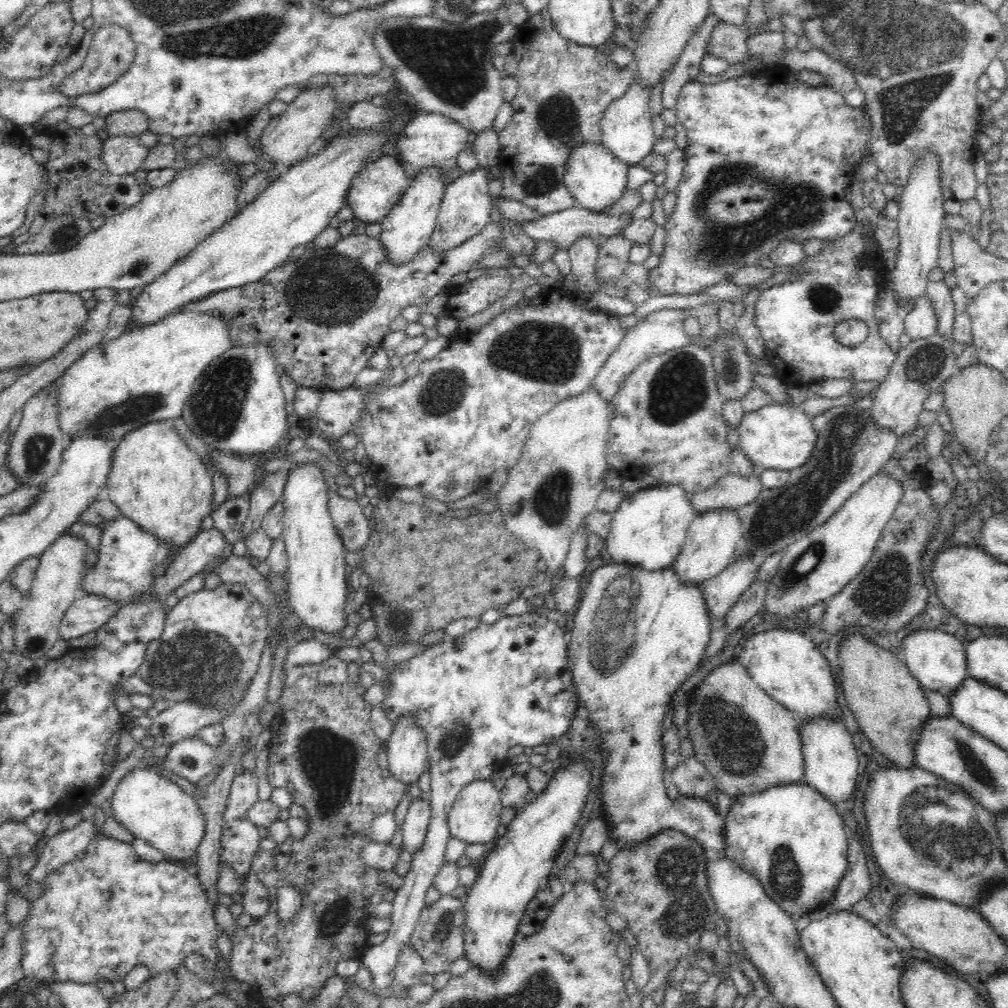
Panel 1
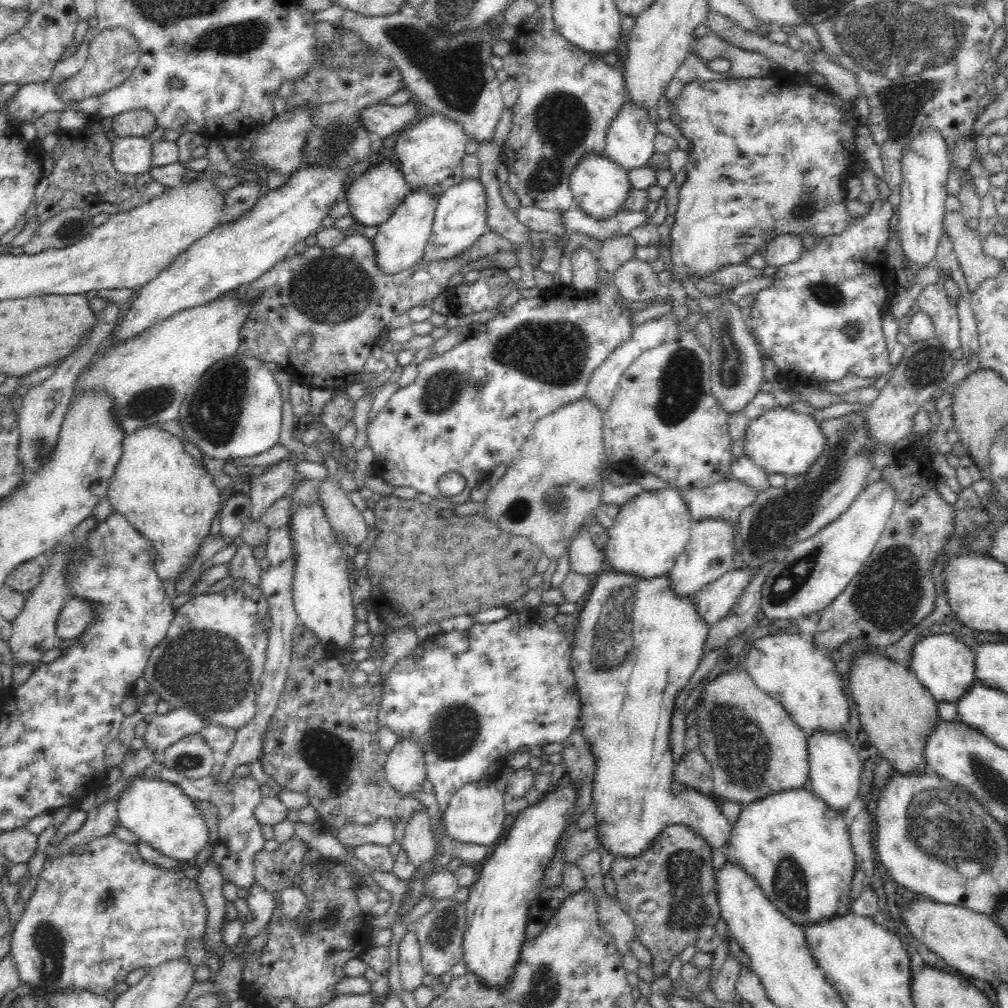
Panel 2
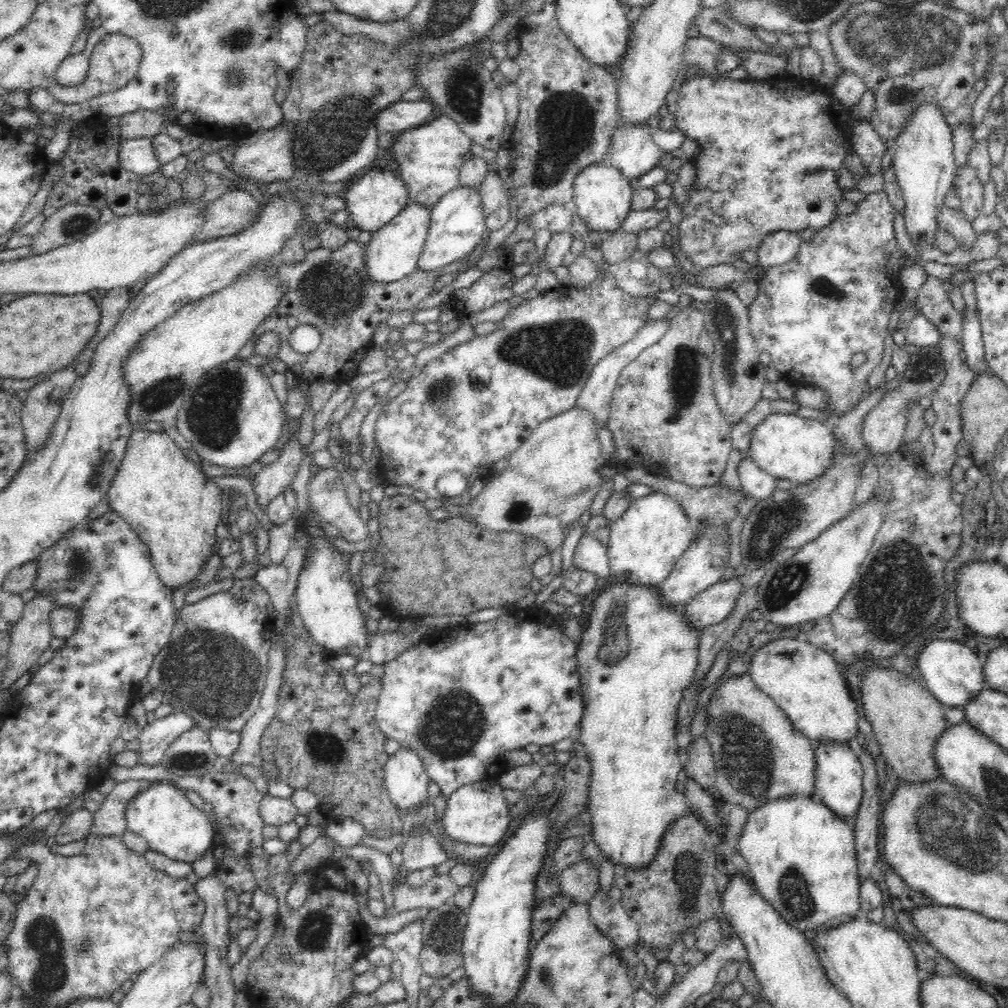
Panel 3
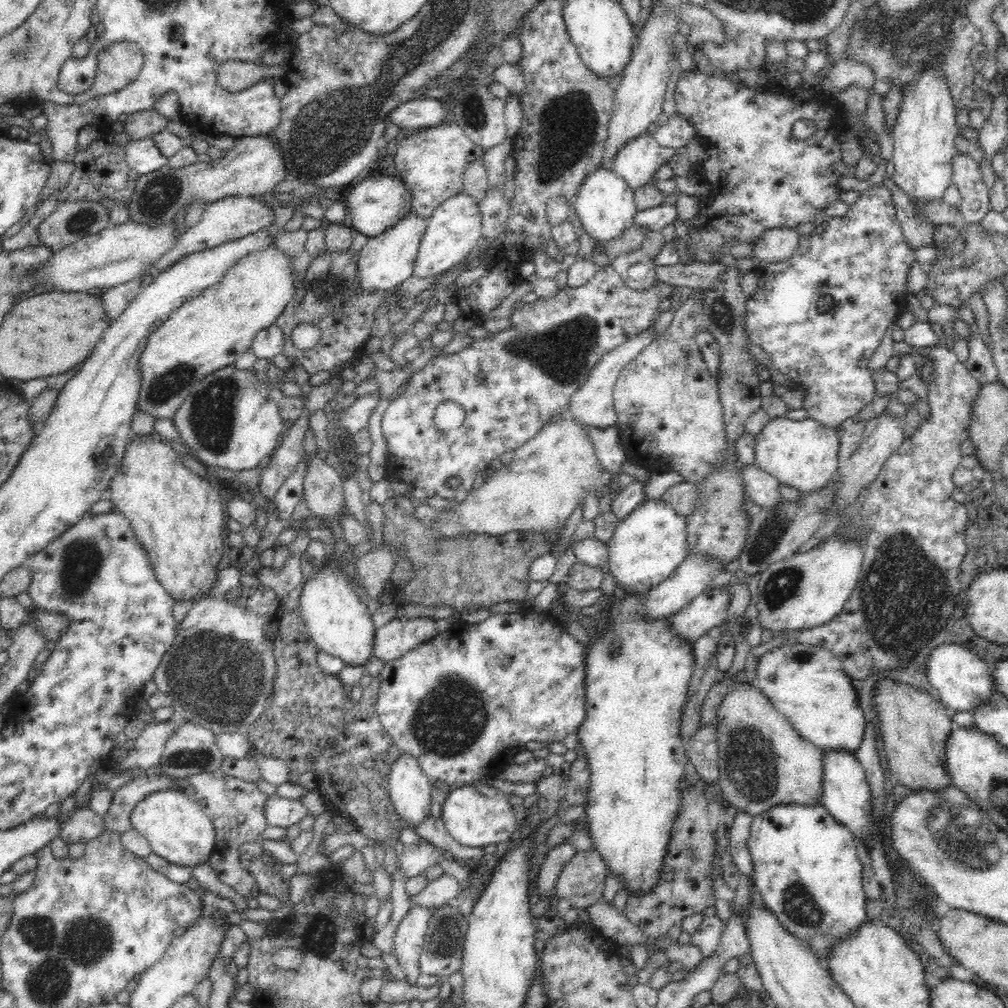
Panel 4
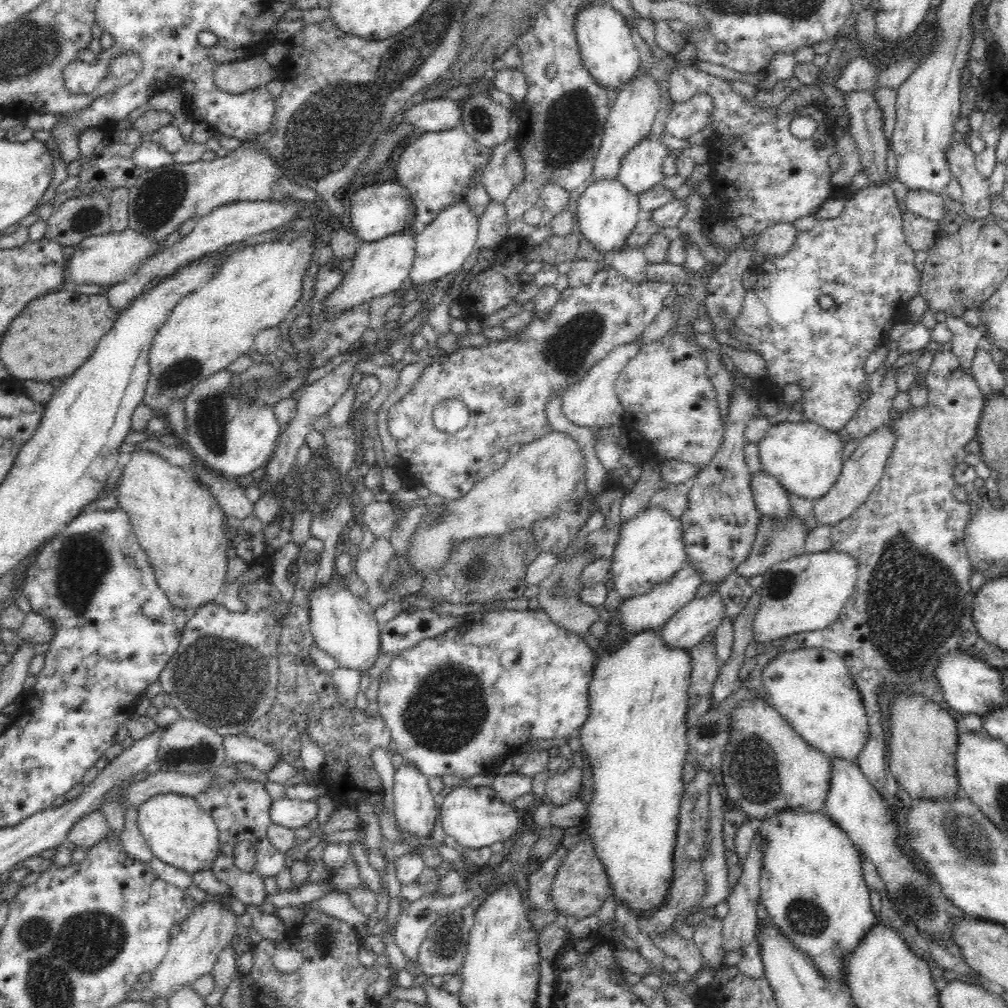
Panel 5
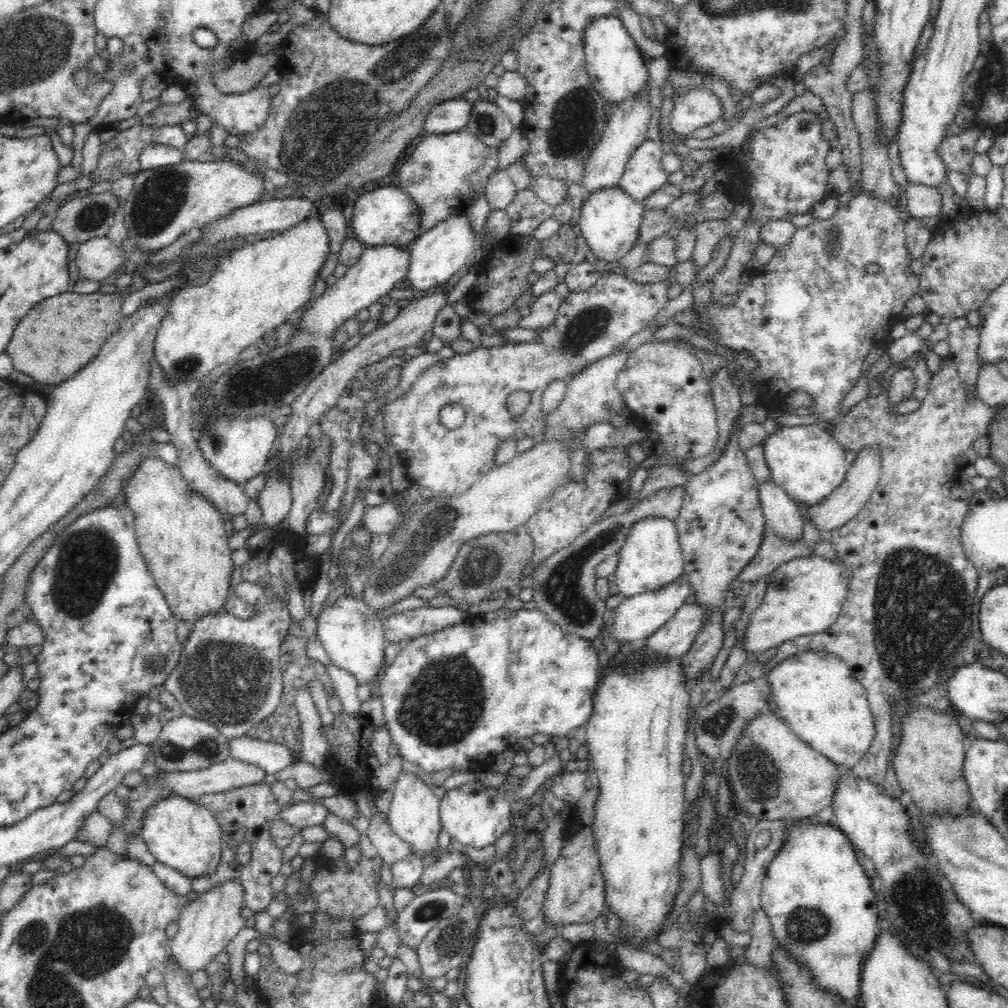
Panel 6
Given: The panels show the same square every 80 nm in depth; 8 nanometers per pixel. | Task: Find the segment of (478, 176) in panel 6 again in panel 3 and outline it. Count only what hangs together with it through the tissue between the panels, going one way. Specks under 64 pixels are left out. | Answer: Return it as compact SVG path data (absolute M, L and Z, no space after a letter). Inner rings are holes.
M436 114L428 123L402 131L394 144L394 156L400 164L398 174L408 190L409 200L432 208L440 198L460 185L462 164L469 160L471 139L448 116Z

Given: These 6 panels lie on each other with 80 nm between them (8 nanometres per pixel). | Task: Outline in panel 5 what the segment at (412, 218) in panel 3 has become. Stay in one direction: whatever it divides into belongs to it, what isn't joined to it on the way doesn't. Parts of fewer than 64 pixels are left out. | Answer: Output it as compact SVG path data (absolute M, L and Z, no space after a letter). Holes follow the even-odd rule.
M412 222L410 226L406 226L400 232L390 234L386 238L380 238L380 240L374 240L373 242L364 242L357 251L354 264L343 276L343 281L324 301L325 314L330 316L330 314L340 312L340 310L350 310L356 304L362 304L362 302L368 302L372 298L378 298L378 296L384 296L384 294L398 290L404 280L409 277L414 264L416 256L415 236L417 234L415 222Z

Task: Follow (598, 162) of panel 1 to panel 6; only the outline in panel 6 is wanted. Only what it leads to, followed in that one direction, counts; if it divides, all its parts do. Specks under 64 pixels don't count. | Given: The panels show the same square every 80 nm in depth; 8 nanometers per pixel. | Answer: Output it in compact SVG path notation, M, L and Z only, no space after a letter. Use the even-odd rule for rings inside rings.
M618 185L605 187L603 190L585 196L578 224L590 250L596 255L598 263L604 267L612 266L637 244L638 226L644 211L641 202L632 199Z

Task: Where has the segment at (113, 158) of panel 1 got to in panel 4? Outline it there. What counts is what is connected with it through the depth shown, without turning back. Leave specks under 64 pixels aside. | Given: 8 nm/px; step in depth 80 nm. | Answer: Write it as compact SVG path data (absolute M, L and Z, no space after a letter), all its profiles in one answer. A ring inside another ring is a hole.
M152 137L130 140L125 150L126 163L139 176L152 173L167 165L166 159L156 147Z

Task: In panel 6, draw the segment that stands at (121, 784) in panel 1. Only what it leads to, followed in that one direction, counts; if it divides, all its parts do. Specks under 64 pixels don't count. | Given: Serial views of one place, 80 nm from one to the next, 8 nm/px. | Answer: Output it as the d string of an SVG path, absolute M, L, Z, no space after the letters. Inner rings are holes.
M170 794L154 800L144 812L140 830L154 858L165 866L178 870L190 879L216 873L221 856L222 833L214 815L195 799Z

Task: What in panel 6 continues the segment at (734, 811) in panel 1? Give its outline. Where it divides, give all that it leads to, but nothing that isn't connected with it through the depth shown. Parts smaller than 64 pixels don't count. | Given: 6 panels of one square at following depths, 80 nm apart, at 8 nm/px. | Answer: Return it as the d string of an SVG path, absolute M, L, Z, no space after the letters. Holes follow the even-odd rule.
M782 819L786 821L784 842L778 846L776 856L770 860L761 886L761 908L771 922L773 938L779 946L794 954L793 957L811 972L813 979L824 990L844 1000L855 998L854 1003L859 1006L862 958L868 954L876 934L880 932L876 925L876 895L870 886L870 879L859 864L851 840L832 821Z

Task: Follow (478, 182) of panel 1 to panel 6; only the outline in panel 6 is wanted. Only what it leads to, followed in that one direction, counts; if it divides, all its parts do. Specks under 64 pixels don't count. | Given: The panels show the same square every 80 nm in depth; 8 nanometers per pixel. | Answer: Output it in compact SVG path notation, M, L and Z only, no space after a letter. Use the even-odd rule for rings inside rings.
M452 212L438 224L420 232L411 243L410 266L406 279L414 290L425 293L436 284L441 285L470 260L477 235L464 212Z

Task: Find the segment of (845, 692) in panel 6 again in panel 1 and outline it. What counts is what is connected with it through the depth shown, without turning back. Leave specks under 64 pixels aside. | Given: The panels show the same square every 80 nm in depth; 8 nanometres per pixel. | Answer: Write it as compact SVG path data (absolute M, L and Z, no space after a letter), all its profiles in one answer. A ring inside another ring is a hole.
M778 628L750 634L734 660L745 667L762 690L792 712L798 723L809 722L814 716L840 717L836 680L806 630Z

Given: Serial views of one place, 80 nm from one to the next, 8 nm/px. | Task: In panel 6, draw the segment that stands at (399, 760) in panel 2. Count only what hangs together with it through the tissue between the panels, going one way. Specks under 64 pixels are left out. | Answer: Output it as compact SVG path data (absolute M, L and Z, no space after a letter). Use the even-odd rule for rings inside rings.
M402 770L394 785L388 815L391 829L398 837L404 839L404 842L410 843L412 854L422 857L425 866L428 866L431 863L426 859L434 850L438 850L436 836L441 829L440 802L426 781L414 772Z

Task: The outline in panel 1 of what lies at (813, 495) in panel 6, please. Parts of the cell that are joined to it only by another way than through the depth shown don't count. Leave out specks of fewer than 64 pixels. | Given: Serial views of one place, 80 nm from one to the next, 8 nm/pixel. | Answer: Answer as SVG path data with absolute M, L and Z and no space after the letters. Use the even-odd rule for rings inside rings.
M773 402L758 410L744 412L736 430L739 437L738 446L755 466L762 470L778 468L791 471L798 468L808 460L808 456L816 444L816 431L810 423L810 416L798 406L790 404L781 405Z

